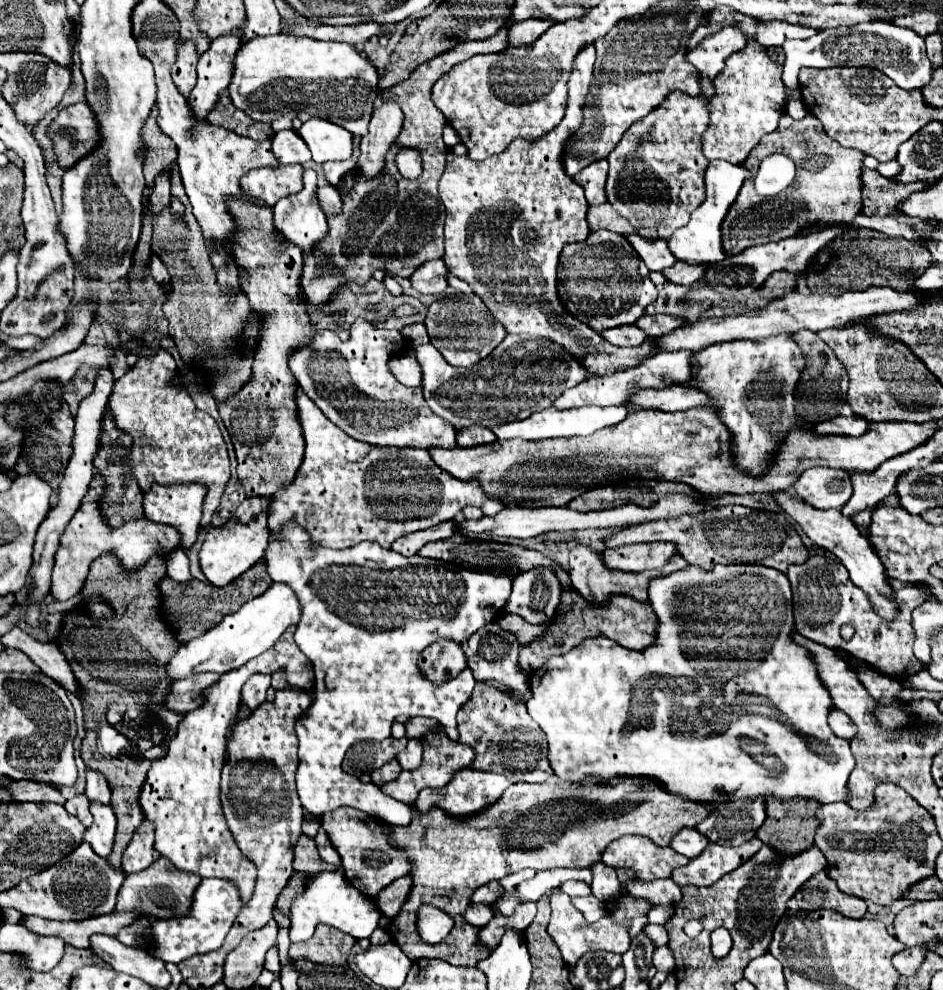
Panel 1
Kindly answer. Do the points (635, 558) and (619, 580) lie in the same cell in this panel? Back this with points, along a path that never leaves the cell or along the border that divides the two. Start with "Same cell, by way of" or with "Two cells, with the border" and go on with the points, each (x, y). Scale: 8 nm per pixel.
Two cells, with the border (603, 552), (603, 560), (607, 568), (629, 572), (663, 569), (679, 554)

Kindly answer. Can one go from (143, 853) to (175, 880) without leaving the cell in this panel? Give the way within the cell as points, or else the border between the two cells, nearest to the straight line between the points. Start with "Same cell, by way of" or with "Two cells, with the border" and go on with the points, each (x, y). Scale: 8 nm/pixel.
Two cells, with the border (125, 875), (136, 874), (140, 873), (140, 871), (144, 871), (144, 869), (150, 867), (150, 865), (152, 865), (152, 863), (155, 863), (161, 856)

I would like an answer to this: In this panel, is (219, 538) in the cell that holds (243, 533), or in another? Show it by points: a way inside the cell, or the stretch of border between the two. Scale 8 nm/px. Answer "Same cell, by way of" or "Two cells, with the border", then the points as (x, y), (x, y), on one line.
Same cell, by way of (234, 545)

